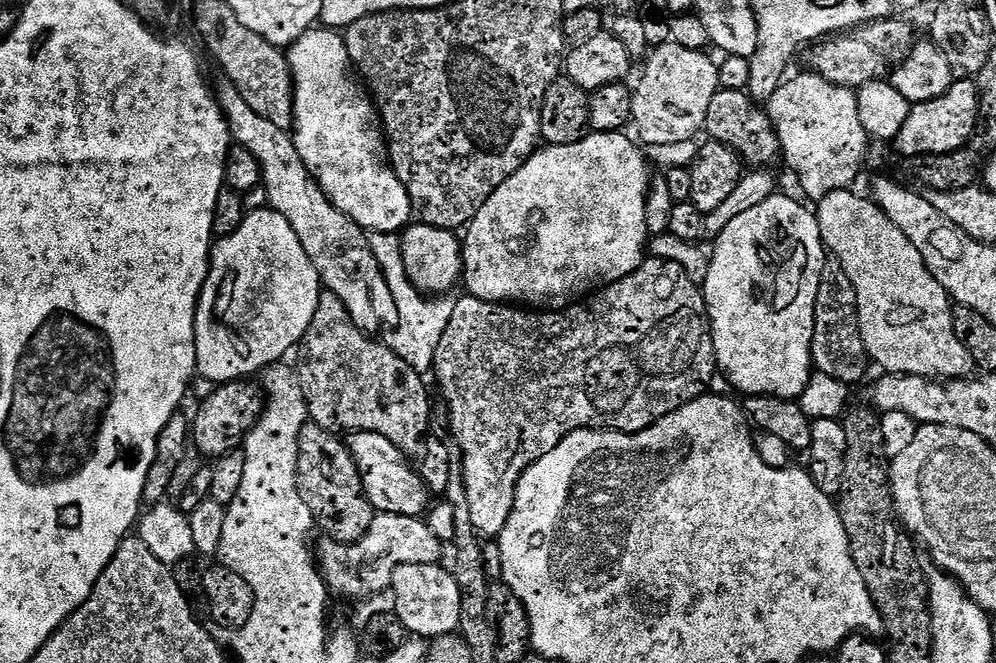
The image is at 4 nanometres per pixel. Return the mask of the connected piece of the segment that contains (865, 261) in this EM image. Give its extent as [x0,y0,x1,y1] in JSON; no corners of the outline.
[814,190,974,382]

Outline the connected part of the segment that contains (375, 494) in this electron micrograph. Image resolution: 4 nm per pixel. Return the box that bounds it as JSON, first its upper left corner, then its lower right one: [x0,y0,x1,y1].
[346,432,429,518]

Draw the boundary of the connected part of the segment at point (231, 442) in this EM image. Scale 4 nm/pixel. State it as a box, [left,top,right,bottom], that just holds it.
[190,382,262,458]

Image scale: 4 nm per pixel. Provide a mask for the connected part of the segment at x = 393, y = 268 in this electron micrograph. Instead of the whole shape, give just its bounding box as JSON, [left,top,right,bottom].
[368,232,456,374]

